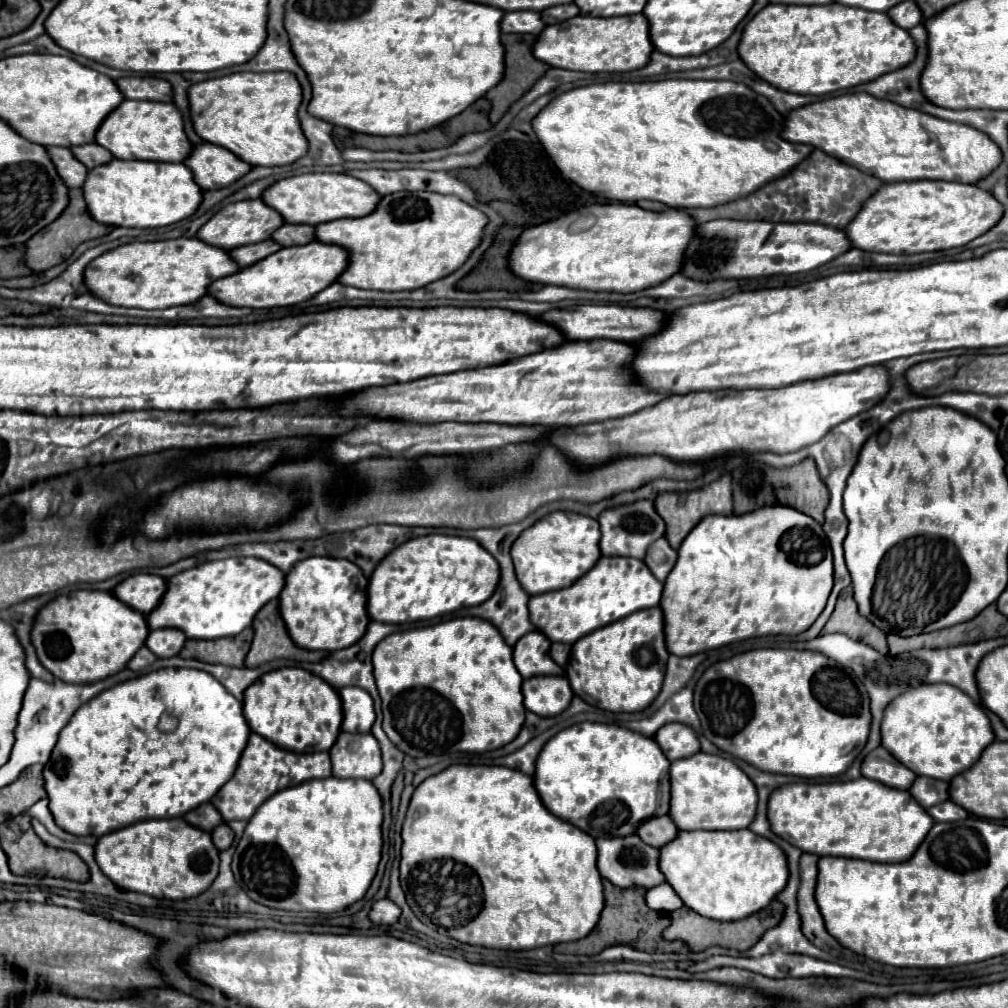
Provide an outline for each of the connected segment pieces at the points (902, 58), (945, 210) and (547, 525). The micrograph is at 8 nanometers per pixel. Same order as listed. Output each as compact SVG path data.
M767 4L755 18L745 26L741 42L737 46L739 58L765 82L785 92L799 92L811 96L825 96L837 90L853 88L887 74L891 70L909 64L915 58L915 44L907 30L897 28L887 14L867 12L861 8L847 8L841 4L829 6L789 6L789 4Z
M939 180L887 182L863 202L863 208L845 226L845 232L851 244L865 252L917 254L965 246L993 228L1001 214L1003 206L989 192L971 184Z
M553 512L527 528L511 546L517 580L531 596L561 590L585 576L601 558L599 522L575 512Z

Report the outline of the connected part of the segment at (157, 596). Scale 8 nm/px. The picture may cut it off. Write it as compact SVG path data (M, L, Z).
M133 574L113 590L113 594L119 600L143 612L145 616L161 604L165 592L167 592L167 580L155 574Z

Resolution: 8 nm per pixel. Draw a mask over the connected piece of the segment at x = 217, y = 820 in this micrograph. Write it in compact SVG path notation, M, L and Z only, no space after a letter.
M205 802L205 804L197 806L195 810L187 812L187 814L185 814L185 820L187 820L189 824L197 826L197 828L207 830L207 832L211 832L215 826L219 826L219 824L223 822L223 818L221 818L221 814L217 812L217 808L215 808L213 804L209 804L209 802Z

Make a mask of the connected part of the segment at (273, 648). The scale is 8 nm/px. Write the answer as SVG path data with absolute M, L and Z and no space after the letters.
M271 600L259 610L253 620L253 628L255 636L245 660L247 668L257 668L275 658L289 658L299 662L319 662L321 658L325 658L325 652L311 652L291 642L291 636L279 612L279 600Z

